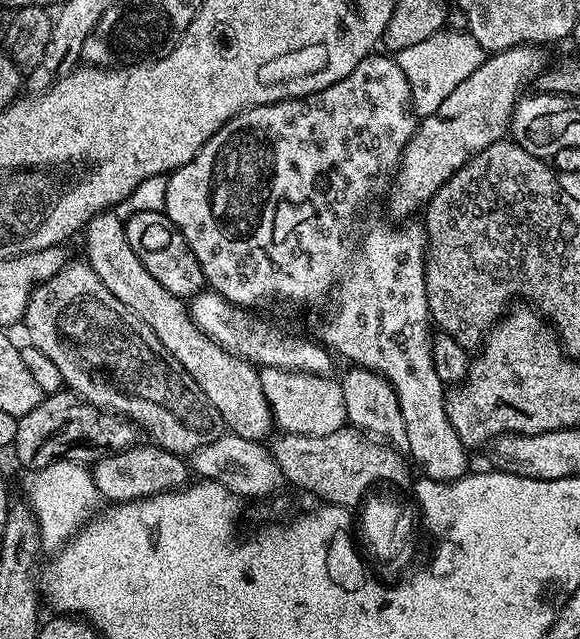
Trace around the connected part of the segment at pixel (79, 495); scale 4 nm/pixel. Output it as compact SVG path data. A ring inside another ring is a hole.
M56 460L44 468L35 469L31 476L26 503L40 525L43 543L47 547L49 544L52 550L59 549L67 544L93 515L92 507L95 506L96 500L98 501L96 483L85 465L71 460Z

